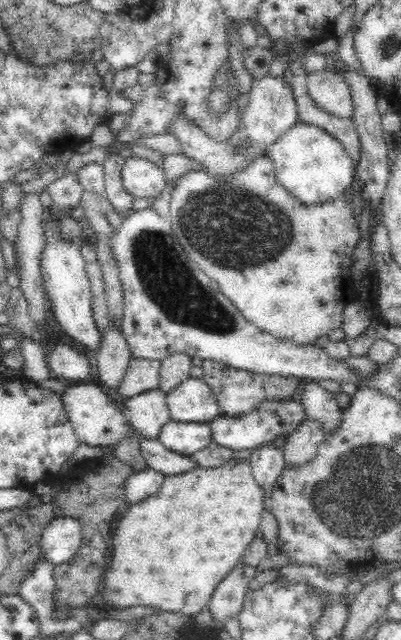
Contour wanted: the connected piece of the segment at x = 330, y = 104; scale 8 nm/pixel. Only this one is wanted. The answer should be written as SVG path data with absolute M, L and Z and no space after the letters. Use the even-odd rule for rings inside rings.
M333 67L307 74L307 93L316 106L338 118L352 119L354 103L350 87Z

